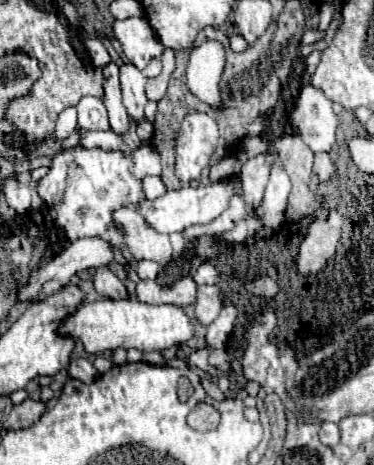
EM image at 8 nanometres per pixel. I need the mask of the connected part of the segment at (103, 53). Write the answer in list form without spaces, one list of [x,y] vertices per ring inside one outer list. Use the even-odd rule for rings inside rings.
[[[95,37],[93,39],[85,39],[85,47],[87,47],[95,67],[107,67],[111,63],[109,51],[107,51],[107,47],[99,39],[95,39]]]

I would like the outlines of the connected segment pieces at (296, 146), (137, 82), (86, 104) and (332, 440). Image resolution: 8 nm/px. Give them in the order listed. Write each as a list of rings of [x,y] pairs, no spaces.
[[[297,135],[279,137],[273,141],[273,147],[279,153],[283,167],[293,183],[285,217],[287,221],[299,223],[301,219],[315,215],[321,209],[321,195],[317,189],[319,179],[313,173],[313,153]]]
[[[121,65],[119,67],[119,79],[121,79],[121,93],[123,93],[123,105],[129,113],[129,117],[137,123],[141,121],[143,109],[147,105],[147,97],[145,97],[145,77],[141,75],[141,71],[135,65]]]
[[[83,97],[77,103],[77,125],[79,129],[85,131],[107,131],[109,129],[109,121],[107,121],[107,111],[101,99],[97,97]]]
[[[323,423],[321,431],[319,431],[319,437],[325,445],[335,447],[339,443],[339,427],[335,423]]]

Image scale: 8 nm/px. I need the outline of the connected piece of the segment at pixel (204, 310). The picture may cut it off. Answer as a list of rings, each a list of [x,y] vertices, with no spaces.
[[[203,285],[197,291],[197,303],[195,303],[195,317],[203,323],[209,325],[215,321],[223,307],[225,291],[217,285]]]

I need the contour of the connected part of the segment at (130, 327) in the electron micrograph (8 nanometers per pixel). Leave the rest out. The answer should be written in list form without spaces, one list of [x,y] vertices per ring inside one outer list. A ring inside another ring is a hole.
[[[101,299],[95,303],[85,303],[77,313],[69,315],[61,327],[63,335],[79,339],[87,353],[123,349],[139,349],[143,353],[163,351],[175,345],[183,345],[195,337],[195,325],[191,317],[177,305],[147,305],[137,299]]]

